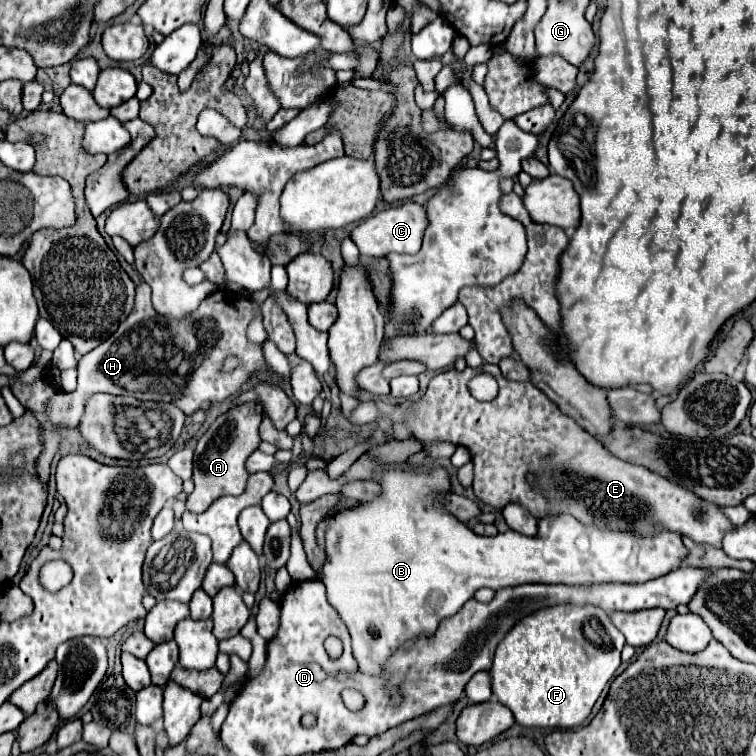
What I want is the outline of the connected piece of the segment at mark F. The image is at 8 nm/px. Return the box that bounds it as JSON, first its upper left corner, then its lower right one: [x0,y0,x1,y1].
[492,604,624,728]

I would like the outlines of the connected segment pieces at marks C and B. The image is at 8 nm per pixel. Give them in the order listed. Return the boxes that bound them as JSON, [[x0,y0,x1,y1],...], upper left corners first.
[[350,202,428,258],[322,468,686,676]]

